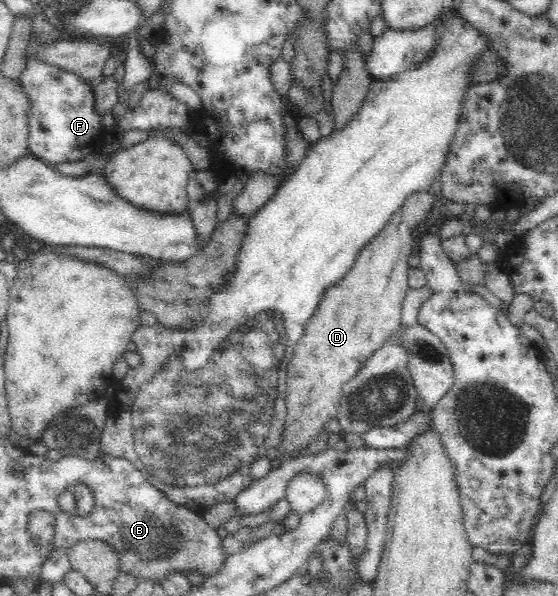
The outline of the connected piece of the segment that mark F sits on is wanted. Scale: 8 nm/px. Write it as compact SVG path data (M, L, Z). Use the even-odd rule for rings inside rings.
M30 59L17 78L18 84L28 96L28 153L54 166L61 162L76 162L98 153L104 145L101 116L96 113L94 90L91 84L80 79L76 72L64 71L38 59Z

